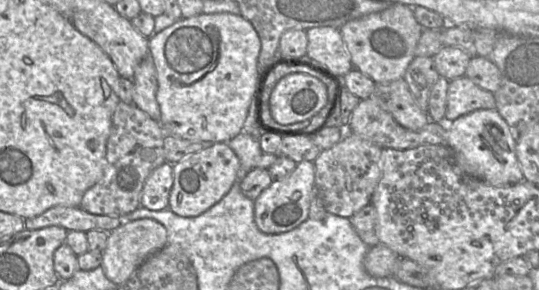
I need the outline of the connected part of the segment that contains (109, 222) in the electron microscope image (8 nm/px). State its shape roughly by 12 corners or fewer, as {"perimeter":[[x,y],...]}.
{"perimeter":[[54,206],[25,228],[60,226],[107,233],[122,217],[91,214],[81,207]]}

